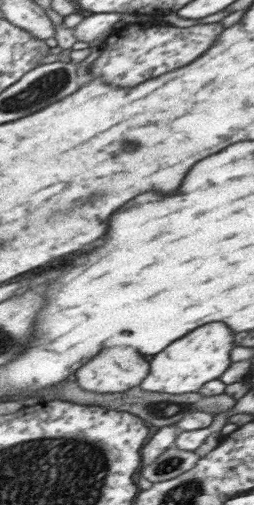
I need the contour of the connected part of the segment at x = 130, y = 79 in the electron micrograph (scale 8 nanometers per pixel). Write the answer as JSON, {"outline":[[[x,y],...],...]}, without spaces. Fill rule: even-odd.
{"outline":[[[160,22],[150,27],[138,23],[126,25],[117,33],[109,35],[104,41],[100,56],[91,64],[88,78],[101,79],[105,83],[113,83],[119,87],[129,87],[129,89],[137,87],[143,81],[161,77],[163,73],[169,73],[193,63],[215,45],[215,41],[225,29],[227,27],[219,22],[195,24],[185,28]]]}

